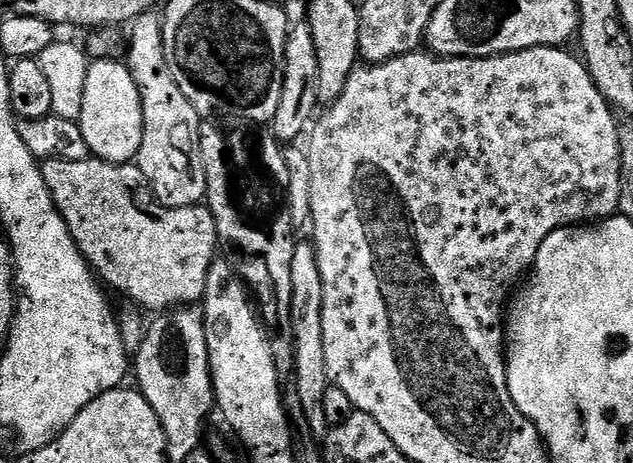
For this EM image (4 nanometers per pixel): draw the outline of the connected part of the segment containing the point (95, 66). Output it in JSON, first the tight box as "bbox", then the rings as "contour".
{"bbox":[79,57,143,163],"contour":[[[101,57],[90,62],[79,122],[90,156],[108,163],[131,163],[136,160],[139,145],[143,145],[143,105],[128,66],[115,60]]]}

